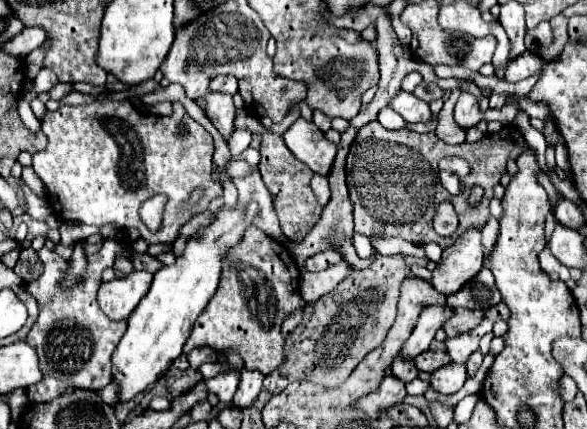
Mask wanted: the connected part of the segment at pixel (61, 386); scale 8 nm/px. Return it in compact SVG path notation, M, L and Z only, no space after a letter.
M108 239L98 253L86 255L86 273L72 287L62 287L70 267L68 261L46 247L38 251L44 263L44 273L36 281L26 283L26 291L38 301L40 315L24 341L38 353L42 381L26 389L30 403L50 403L66 389L98 391L110 383L110 357L126 331L126 321L110 321L98 309L96 291L102 283L102 271L114 265L114 257L120 251L120 243Z

